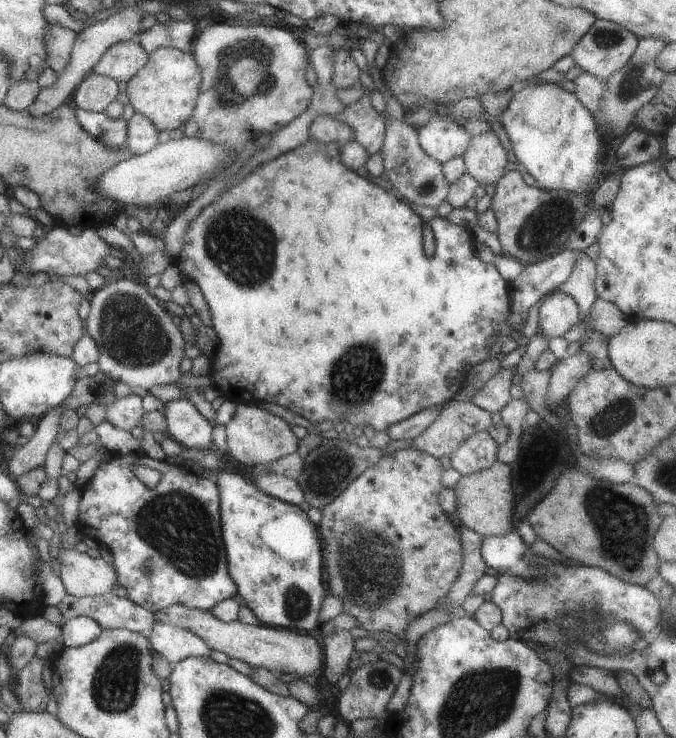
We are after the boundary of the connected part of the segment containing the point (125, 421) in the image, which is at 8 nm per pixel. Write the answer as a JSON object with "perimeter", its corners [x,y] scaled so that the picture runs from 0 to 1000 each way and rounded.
{"perimeter":[[[197,533],[170,541],[164,547],[158,549],[154,569],[164,577],[191,584],[197,577],[207,575],[209,565],[214,558],[209,551],[209,541],[207,537]]]}

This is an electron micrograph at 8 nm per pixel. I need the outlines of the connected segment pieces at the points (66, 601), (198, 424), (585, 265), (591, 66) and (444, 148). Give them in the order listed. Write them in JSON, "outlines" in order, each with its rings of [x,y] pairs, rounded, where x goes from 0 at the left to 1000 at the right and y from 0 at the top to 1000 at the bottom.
{"outlines":[[[[179,802],[112,809],[96,804],[83,818],[96,840],[108,836],[138,839],[151,852],[183,851],[207,858],[228,846],[228,832],[194,816]]],[[[275,539],[249,543],[240,553],[243,561],[244,592],[277,607],[314,607],[314,577],[300,566],[286,546]]],[[[861,341],[852,350],[846,370],[839,379],[822,390],[824,394],[840,398],[851,408],[858,434],[867,431],[873,415],[885,402],[879,394],[880,373],[879,355]]],[[[880,26],[840,73],[857,92],[893,110],[914,96],[936,73],[944,51],[926,38],[892,26]]],[[[652,156],[636,159],[615,178],[620,201],[652,222],[666,214],[682,213],[697,187],[679,165]]]]}

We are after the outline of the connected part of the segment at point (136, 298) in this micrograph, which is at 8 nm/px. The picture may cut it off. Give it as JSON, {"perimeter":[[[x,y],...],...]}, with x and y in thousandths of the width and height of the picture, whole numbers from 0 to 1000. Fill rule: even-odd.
{"perimeter":[[[179,375],[160,379],[155,388],[130,400],[132,423],[123,435],[124,451],[136,458],[143,470],[145,501],[157,507],[167,518],[180,518],[191,526],[203,523],[220,528],[223,523],[262,519],[269,504],[265,492],[271,486],[271,462],[265,446],[253,435],[251,427],[238,409],[220,396],[214,388]]]}

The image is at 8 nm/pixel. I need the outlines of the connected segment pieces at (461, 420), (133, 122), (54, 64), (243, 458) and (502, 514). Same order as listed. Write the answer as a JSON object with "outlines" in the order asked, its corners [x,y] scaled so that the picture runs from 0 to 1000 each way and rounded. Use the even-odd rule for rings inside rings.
{"outlines":[[[[667,542],[655,549],[638,575],[615,593],[608,606],[620,612],[652,621],[670,612],[688,593],[726,576],[726,560],[695,545]]],[[[198,152],[186,164],[186,188],[182,198],[197,210],[212,209],[235,192],[234,178],[217,160]]],[[[71,33],[65,43],[65,66],[68,89],[86,99],[101,88],[101,79],[108,62],[112,43],[99,38]]],[[[354,546],[340,569],[331,576],[336,614],[365,633],[405,625],[408,621],[432,614],[439,607],[441,595],[428,579],[429,576],[419,568],[377,549]]],[[[732,625],[720,634],[680,644],[669,661],[675,672],[675,694],[680,711],[703,720],[710,728],[765,720],[766,710],[759,710],[756,703],[762,686],[756,638],[754,630]]]]}

